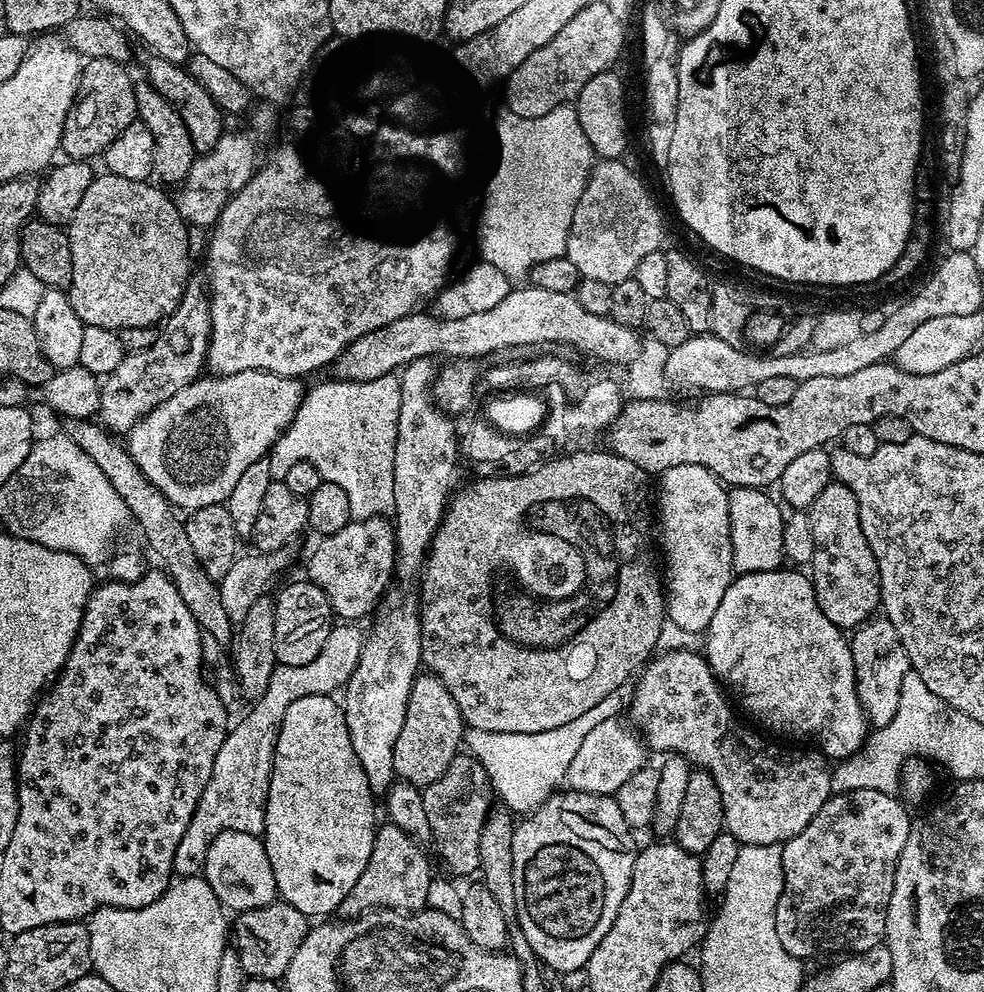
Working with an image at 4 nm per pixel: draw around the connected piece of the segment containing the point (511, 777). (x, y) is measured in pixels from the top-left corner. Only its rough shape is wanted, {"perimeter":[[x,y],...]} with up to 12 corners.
{"perimeter":[[631,683],[558,730],[468,728],[495,795],[531,813],[565,783],[594,726],[631,705]]}

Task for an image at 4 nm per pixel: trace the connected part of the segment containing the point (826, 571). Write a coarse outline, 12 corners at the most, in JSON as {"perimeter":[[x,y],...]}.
{"perimeter":[[829,482],[812,504],[810,579],[842,630],[881,607],[858,498]]}

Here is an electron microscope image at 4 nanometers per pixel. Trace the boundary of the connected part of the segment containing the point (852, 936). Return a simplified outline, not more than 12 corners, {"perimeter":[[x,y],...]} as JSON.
{"perimeter":[[857,790],[780,850],[786,954],[881,947],[914,823]]}

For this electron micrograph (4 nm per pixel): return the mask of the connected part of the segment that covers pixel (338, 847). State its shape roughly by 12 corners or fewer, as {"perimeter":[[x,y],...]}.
{"perimeter":[[298,698],[262,837],[279,899],[328,918],[378,831],[343,707]]}

